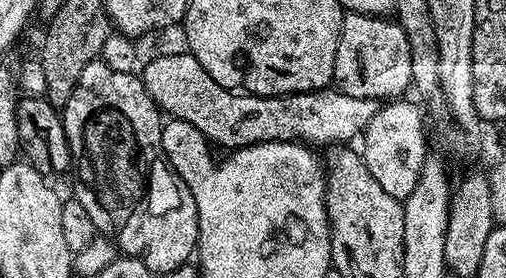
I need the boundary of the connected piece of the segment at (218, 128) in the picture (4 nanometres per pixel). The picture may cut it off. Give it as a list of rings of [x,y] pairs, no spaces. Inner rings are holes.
[[[182,53],[182,55],[157,55],[153,60],[146,62],[143,67],[143,78],[145,80],[145,88],[152,99],[157,102],[158,108],[166,116],[182,119],[191,125],[195,125],[201,132],[205,134],[205,138],[210,144],[216,145],[218,148],[236,149],[238,147],[250,147],[251,145],[259,145],[260,143],[295,143],[302,142],[306,145],[318,145],[317,143],[341,143],[337,145],[345,145],[348,139],[364,136],[367,125],[371,121],[371,117],[375,117],[379,106],[378,100],[368,99],[367,97],[347,97],[347,93],[338,91],[336,86],[330,85],[324,87],[322,91],[304,91],[303,93],[295,93],[294,95],[246,95],[235,91],[228,91],[223,85],[219,85],[216,81],[205,72],[203,65],[199,65],[199,61],[194,55]]]

